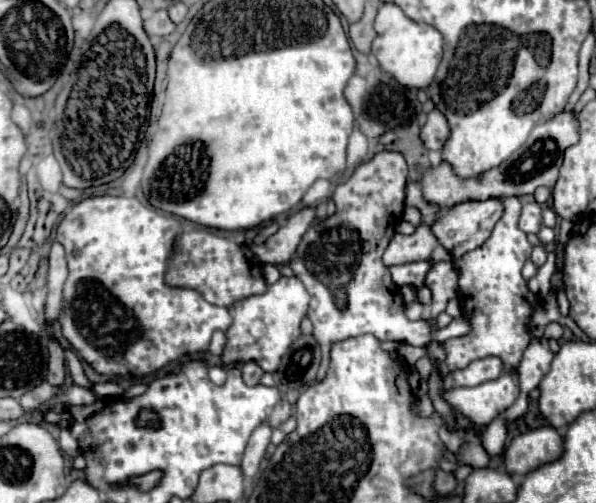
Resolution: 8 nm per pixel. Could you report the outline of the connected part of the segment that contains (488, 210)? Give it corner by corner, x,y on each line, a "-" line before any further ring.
499,198
491,200
471,200
471,202
461,202
451,206
439,222
433,226
433,232
437,240
453,254
453,258
463,256
465,252
481,246
487,236
491,236
491,228
497,224
497,220
503,216
503,202

